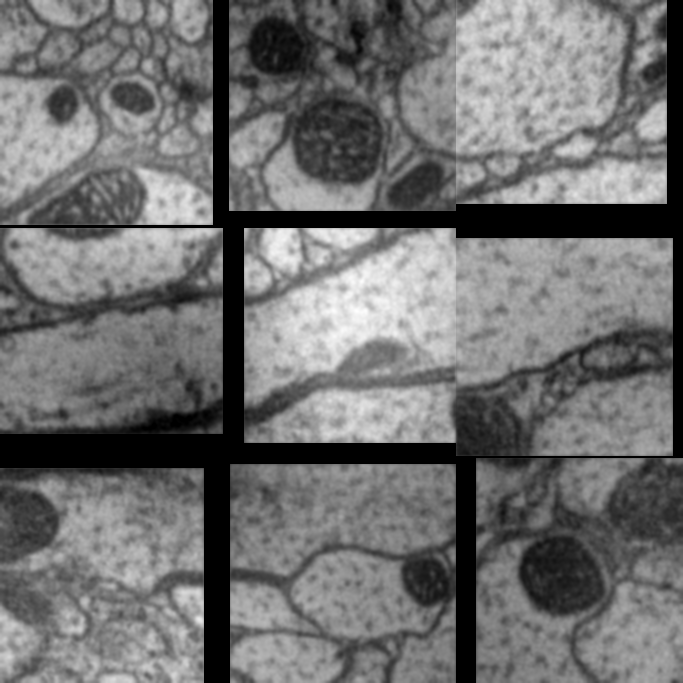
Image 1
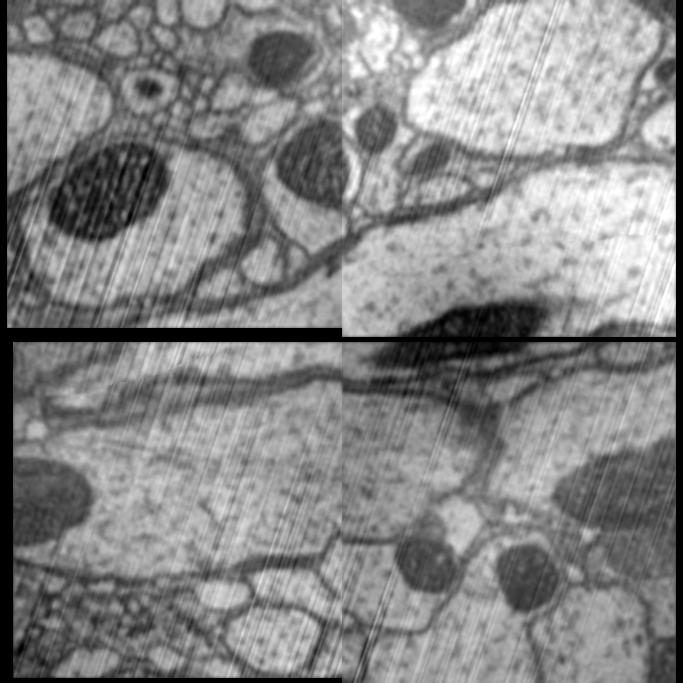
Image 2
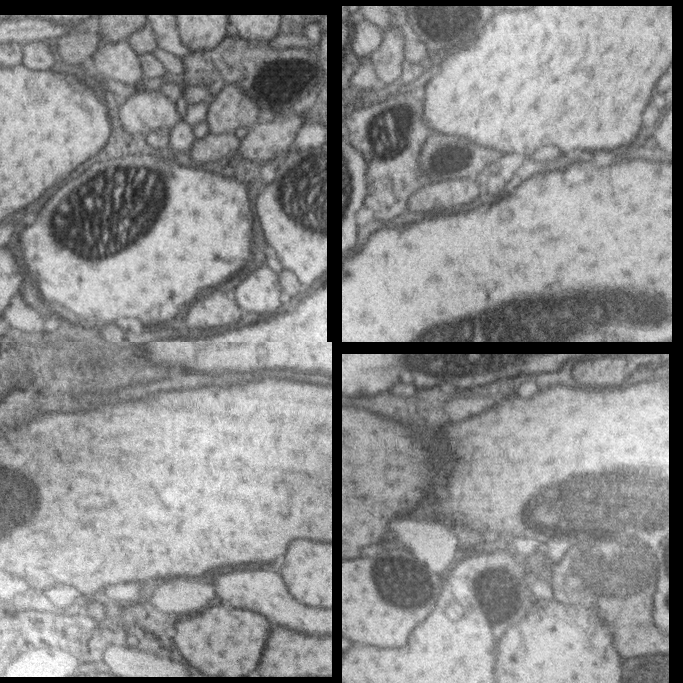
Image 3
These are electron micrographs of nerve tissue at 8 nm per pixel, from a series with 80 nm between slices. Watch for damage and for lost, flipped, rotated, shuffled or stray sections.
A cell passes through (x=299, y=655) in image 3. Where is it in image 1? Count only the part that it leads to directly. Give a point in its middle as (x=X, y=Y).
(x=368, y=677)

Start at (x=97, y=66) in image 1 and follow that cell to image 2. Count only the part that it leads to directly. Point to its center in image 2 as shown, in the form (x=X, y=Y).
(x=120, y=40)

